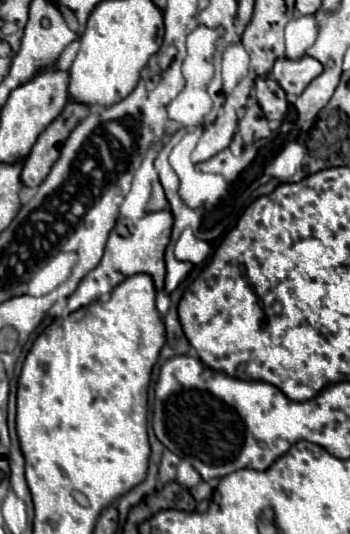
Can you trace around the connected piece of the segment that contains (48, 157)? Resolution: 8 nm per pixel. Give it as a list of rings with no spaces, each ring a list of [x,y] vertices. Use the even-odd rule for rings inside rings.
[[[68,103],[64,111],[40,133],[32,151],[22,163],[20,181],[24,187],[38,187],[46,179],[52,163],[56,161],[56,155],[60,155],[58,145],[68,139],[68,131],[72,131],[72,127],[76,127],[76,123],[80,123],[86,113],[88,107],[80,103]]]

